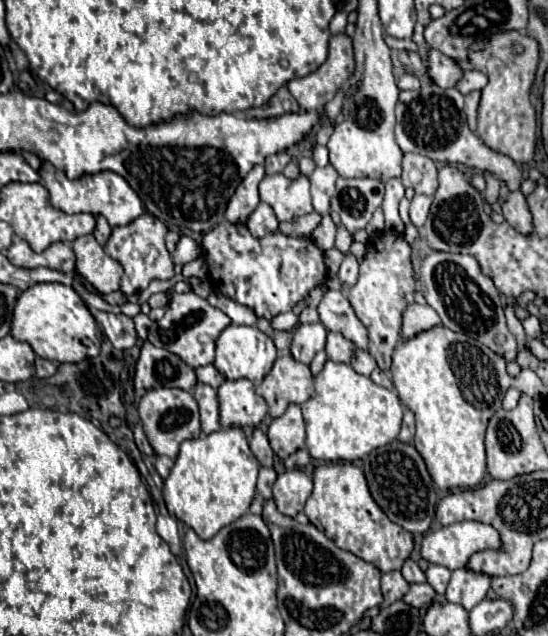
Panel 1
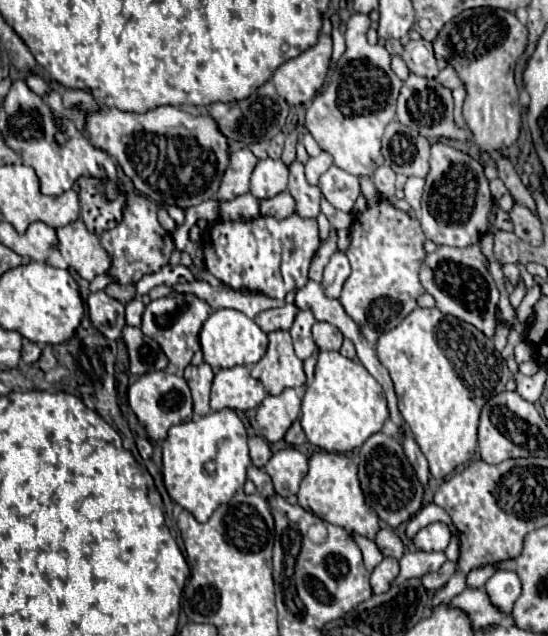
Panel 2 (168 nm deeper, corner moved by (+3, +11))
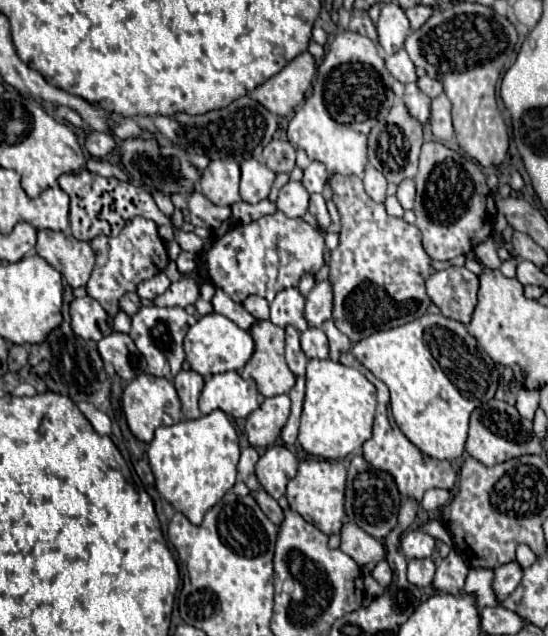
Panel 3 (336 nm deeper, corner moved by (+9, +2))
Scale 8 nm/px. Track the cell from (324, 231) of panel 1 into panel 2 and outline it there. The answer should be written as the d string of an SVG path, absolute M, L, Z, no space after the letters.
M299 160L291 162L289 166L289 192L297 202L297 214L303 218L317 218L321 214L319 202L321 202L321 192L317 186L309 186L303 174L303 164Z

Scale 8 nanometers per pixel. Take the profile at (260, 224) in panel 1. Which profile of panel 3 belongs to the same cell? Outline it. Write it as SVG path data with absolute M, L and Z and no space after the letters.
M193 191L187 197L187 209L191 215L191 225L195 227L205 227L205 229L217 229L225 219L231 217L231 209L229 207L219 207L213 205L203 193Z

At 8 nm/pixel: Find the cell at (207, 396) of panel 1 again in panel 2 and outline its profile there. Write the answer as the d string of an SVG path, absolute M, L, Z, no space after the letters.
M209 364L201 366L187 366L185 368L185 380L193 392L193 412L195 416L207 416L211 412L209 408L209 390L213 384L213 372Z

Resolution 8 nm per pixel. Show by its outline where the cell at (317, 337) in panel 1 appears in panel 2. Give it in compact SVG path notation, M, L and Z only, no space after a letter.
M303 310L303 312L297 314L297 318L295 318L295 322L293 322L291 330L289 330L291 332L291 338L293 338L295 354L301 360L309 358L313 354L313 350L315 350L315 340L311 336L311 328L313 328L315 322L317 322L315 316L311 316L311 312Z

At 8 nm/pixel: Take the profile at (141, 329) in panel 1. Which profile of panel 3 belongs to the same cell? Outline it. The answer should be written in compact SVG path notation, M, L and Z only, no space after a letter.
M119 311L115 315L115 319L113 319L113 329L119 331L119 333L129 333L129 329L131 329L131 317L127 313Z

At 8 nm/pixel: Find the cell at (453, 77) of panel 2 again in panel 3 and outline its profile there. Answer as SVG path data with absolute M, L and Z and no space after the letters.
M421 77L421 79L417 81L417 85L419 85L419 89L421 89L427 97L431 97L431 99L435 99L437 95L441 95L441 93L443 93L443 85L441 85L437 79Z

